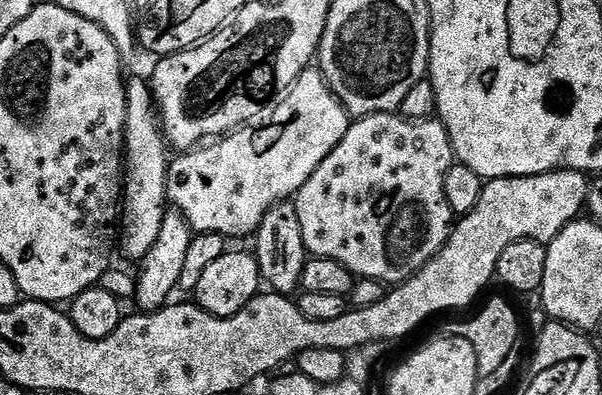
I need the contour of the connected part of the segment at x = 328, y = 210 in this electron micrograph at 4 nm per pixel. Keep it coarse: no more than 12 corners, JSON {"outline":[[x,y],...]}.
{"outline":[[437,118],[355,119],[293,197],[311,257],[403,284],[450,237]]}

